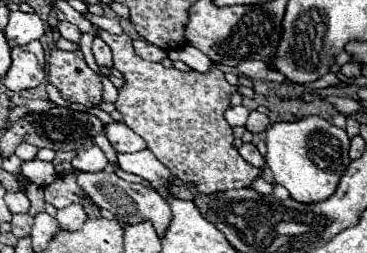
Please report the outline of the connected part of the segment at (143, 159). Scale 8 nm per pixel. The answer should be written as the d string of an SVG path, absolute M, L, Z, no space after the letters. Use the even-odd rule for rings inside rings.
M141 150L133 154L119 154L117 162L125 172L131 172L143 180L147 180L163 198L175 198L171 194L171 186L193 186L189 182L177 180L155 156L151 150Z

